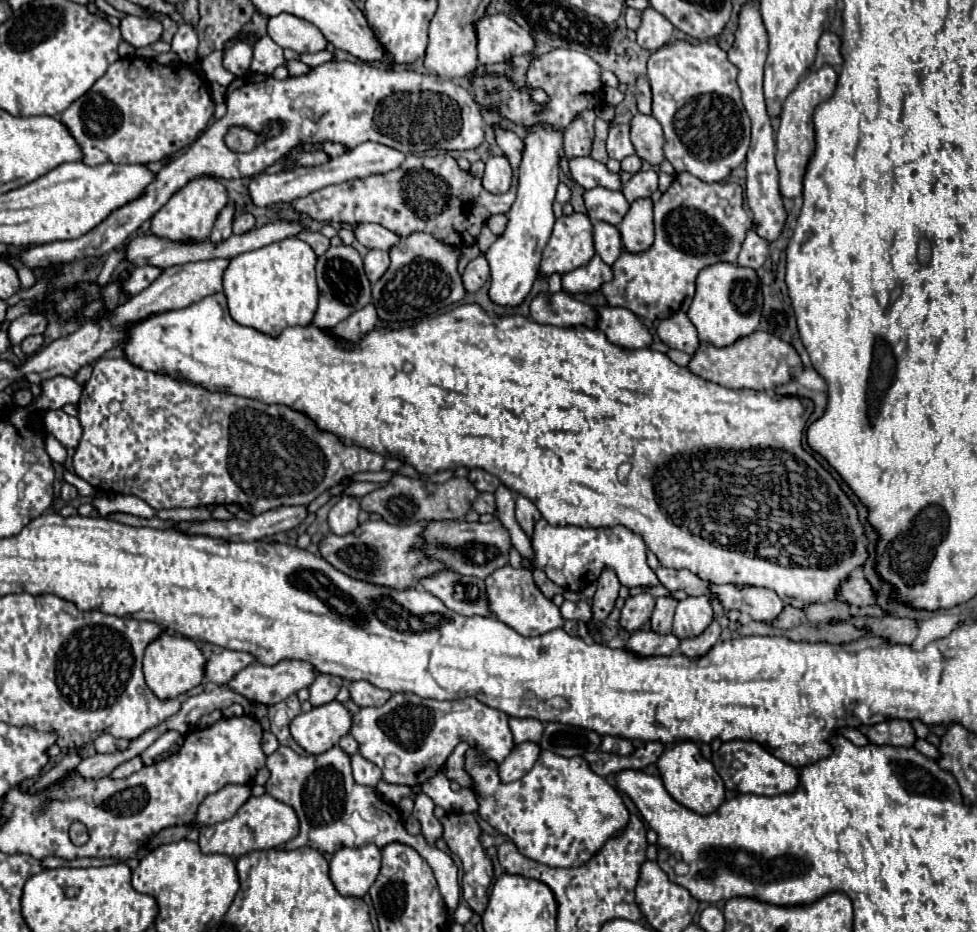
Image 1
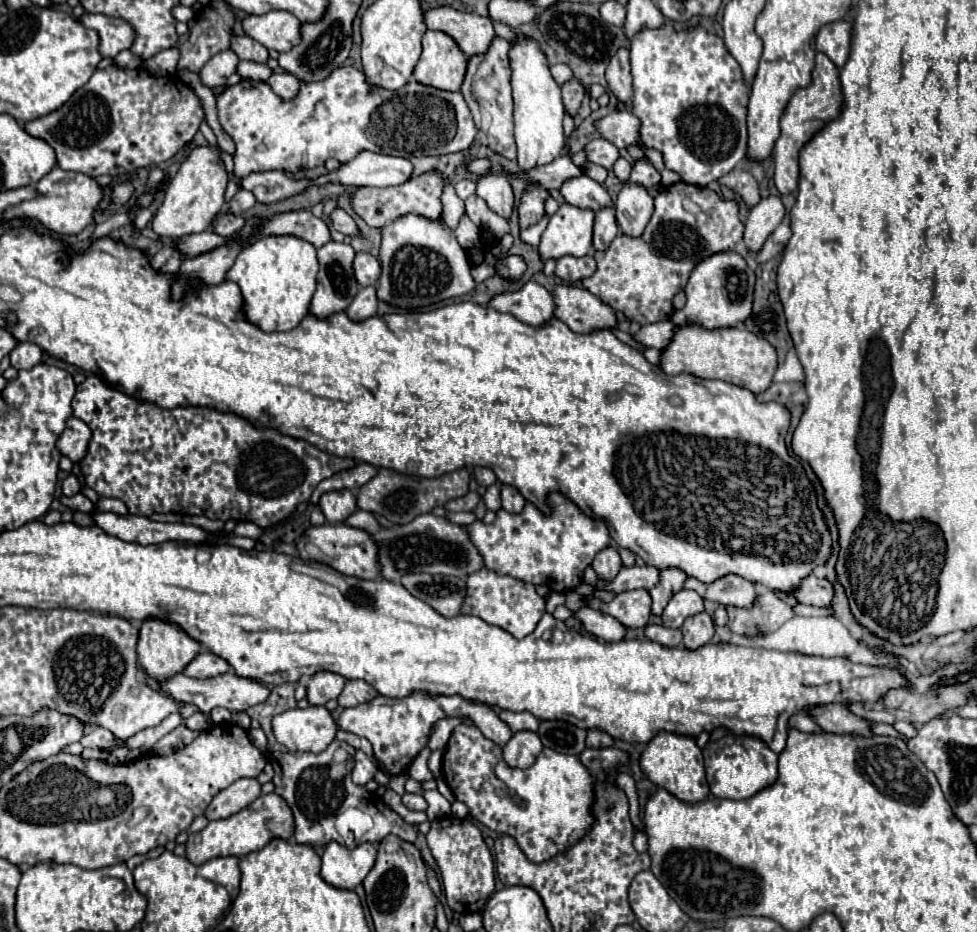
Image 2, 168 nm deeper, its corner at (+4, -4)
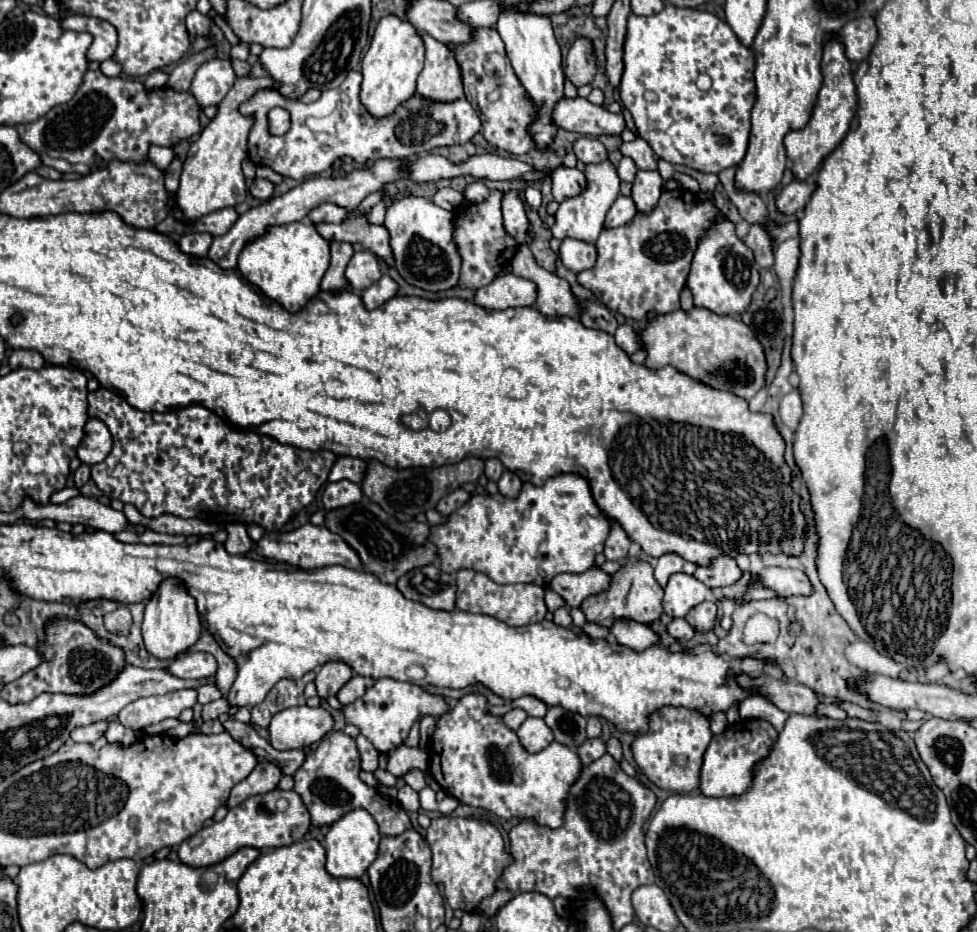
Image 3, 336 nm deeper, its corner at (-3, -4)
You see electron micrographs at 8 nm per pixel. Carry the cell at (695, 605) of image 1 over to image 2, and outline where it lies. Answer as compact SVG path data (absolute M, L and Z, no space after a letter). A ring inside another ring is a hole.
M681 589L667 603L661 619L663 619L663 625L667 627L681 627L685 617L701 613L701 611L703 611L703 599L699 597L699 593L691 589Z

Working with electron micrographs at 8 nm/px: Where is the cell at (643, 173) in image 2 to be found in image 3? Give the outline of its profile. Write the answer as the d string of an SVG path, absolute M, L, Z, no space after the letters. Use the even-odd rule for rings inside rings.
M636 137L632 143L622 143L620 153L630 157L636 163L636 167L642 171L656 171L658 169L658 157L642 137Z

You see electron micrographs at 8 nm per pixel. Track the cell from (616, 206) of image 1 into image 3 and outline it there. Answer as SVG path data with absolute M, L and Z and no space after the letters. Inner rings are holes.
M562 165L552 171L552 195L558 203L576 197L582 189L586 189L586 175L580 169L568 169Z

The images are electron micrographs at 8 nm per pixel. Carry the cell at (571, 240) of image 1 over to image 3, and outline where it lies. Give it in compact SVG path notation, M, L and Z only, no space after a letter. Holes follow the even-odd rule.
M604 161L598 165L588 165L586 177L588 177L588 185L582 191L582 195L562 201L556 215L554 215L556 221L554 221L550 231L552 231L552 237L556 237L560 241L570 237L570 239L586 241L586 243L596 243L596 239L604 227L606 211L610 209L614 199L620 195L620 177L618 177L618 173L610 161Z

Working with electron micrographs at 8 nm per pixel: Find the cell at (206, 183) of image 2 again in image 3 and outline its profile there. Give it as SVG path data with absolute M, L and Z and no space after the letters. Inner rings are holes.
M270 77L236 79L234 87L228 91L228 95L218 105L218 115L208 123L208 127L204 127L198 141L192 143L192 149L188 151L188 157L184 161L180 189L176 195L178 209L182 209L186 223L192 225L194 221L198 221L198 217L204 217L206 213L212 213L212 211L218 211L224 207L234 207L238 203L238 197L246 193L240 163L248 151L246 139L248 139L248 131L252 127L252 119L242 117L238 113L238 105L242 101L250 99L258 89L268 89L268 87L272 87Z

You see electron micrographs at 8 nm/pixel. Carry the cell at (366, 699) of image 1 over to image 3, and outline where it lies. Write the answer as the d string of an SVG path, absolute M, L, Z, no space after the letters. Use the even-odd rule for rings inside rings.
M354 675L340 691L338 691L338 701L342 705L348 705L350 701L356 701L358 697L362 697L362 693L366 693L366 689L370 689L370 685L374 685L374 679L370 677L362 677L362 675Z

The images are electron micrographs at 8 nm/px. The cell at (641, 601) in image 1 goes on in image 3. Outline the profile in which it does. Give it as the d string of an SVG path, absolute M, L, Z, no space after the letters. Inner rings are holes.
M628 559L624 563L624 567L612 575L610 589L600 595L592 595L592 597L584 599L580 609L584 611L586 621L594 621L604 627L610 627L616 619L632 619L632 621L648 625L648 623L660 619L660 615L662 615L662 593L664 593L662 587L656 583L656 579L652 575L652 567L644 561Z

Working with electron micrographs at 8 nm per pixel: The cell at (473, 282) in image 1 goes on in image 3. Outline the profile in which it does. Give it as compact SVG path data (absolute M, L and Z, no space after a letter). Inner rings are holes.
M527 186L525 190L525 199L532 210L538 210L542 205L541 192L532 186Z

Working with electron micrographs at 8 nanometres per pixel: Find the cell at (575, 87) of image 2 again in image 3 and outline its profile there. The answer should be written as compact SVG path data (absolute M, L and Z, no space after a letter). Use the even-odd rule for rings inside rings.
M578 39L566 57L566 77L574 87L582 87L592 83L596 75L596 57L592 51L592 43L588 39Z

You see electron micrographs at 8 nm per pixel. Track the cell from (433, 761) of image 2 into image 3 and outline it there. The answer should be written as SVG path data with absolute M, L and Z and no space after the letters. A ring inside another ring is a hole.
M400 745L398 749L390 751L388 755L390 755L390 759L388 759L388 771L390 771L392 775L396 775L398 779L404 777L404 775L406 775L408 771L412 771L412 769L428 771L428 765L430 765L428 753L420 751L418 747Z

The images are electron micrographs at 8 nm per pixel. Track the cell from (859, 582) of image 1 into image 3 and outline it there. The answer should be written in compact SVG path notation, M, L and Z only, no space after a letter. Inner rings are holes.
M770 567L760 573L760 581L754 581L754 587L768 587L782 597L808 597L814 593L810 579L806 577L804 569L784 569L784 567Z

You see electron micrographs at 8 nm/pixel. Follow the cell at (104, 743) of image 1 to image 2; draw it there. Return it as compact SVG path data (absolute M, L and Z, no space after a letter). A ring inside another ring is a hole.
M91 727L91 729L79 739L79 743L81 743L83 747L101 747L101 749L107 749L107 747L111 747L111 745L115 743L115 737L113 737L111 731L103 729L103 727Z

